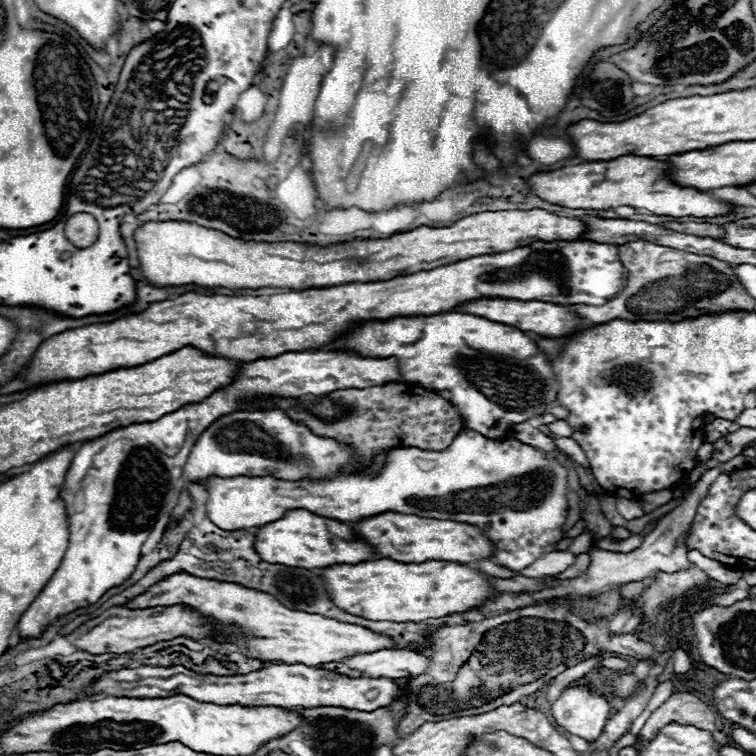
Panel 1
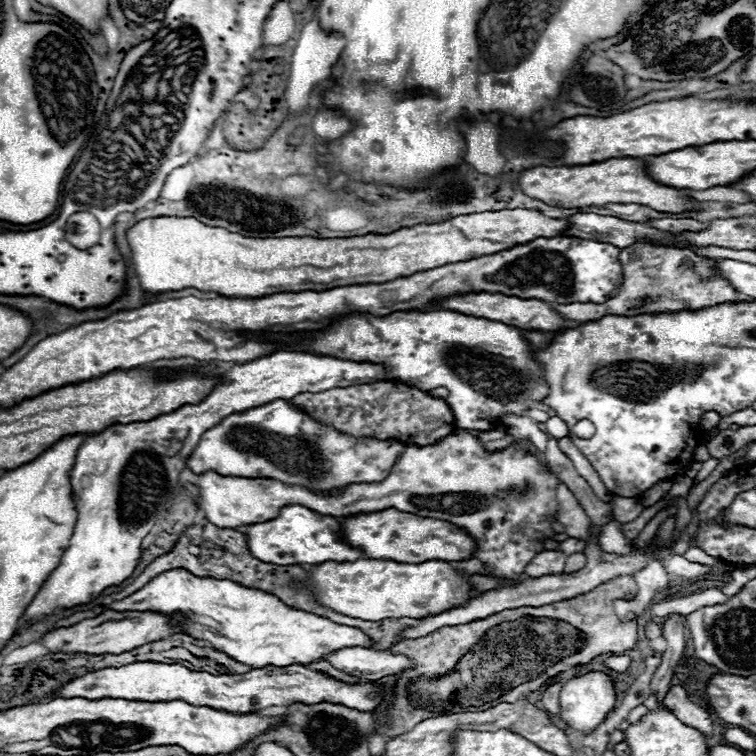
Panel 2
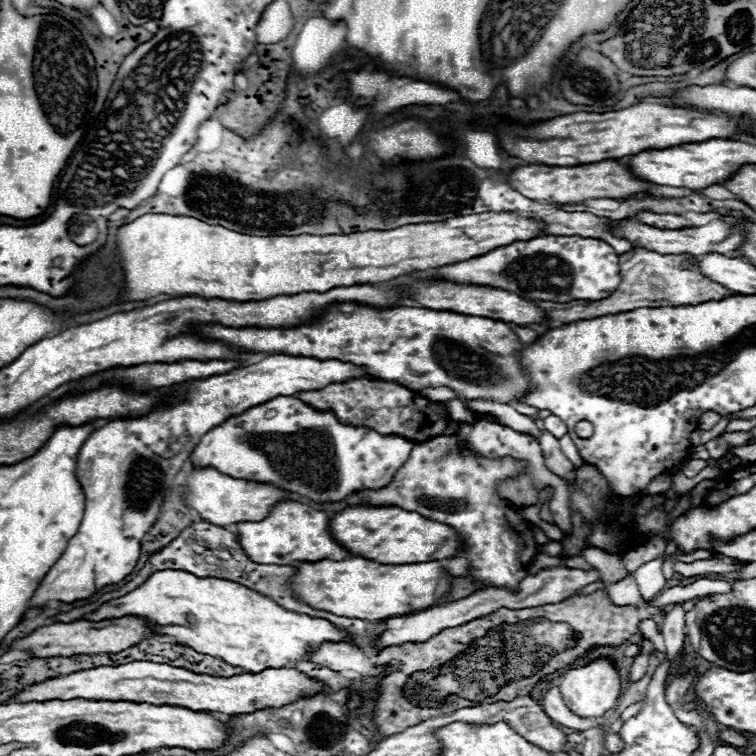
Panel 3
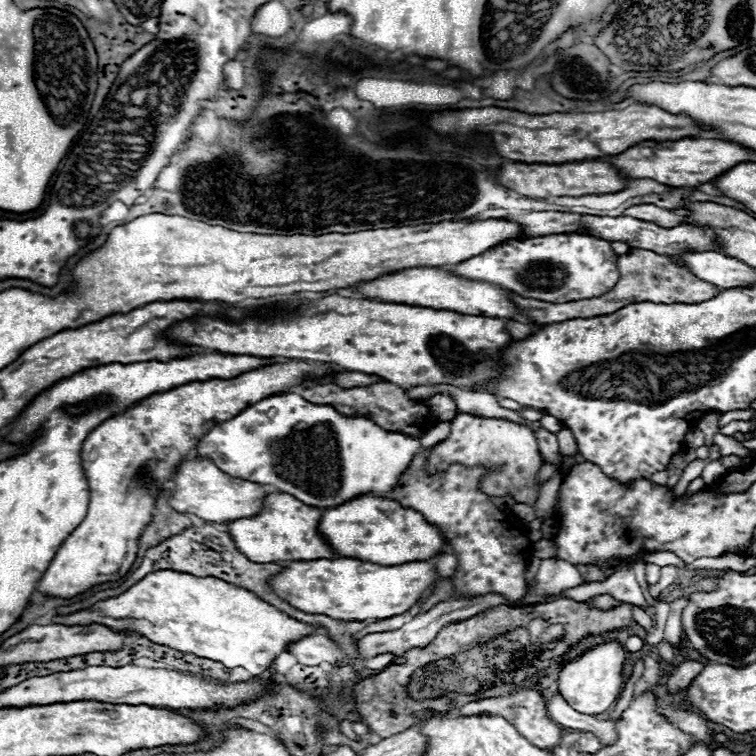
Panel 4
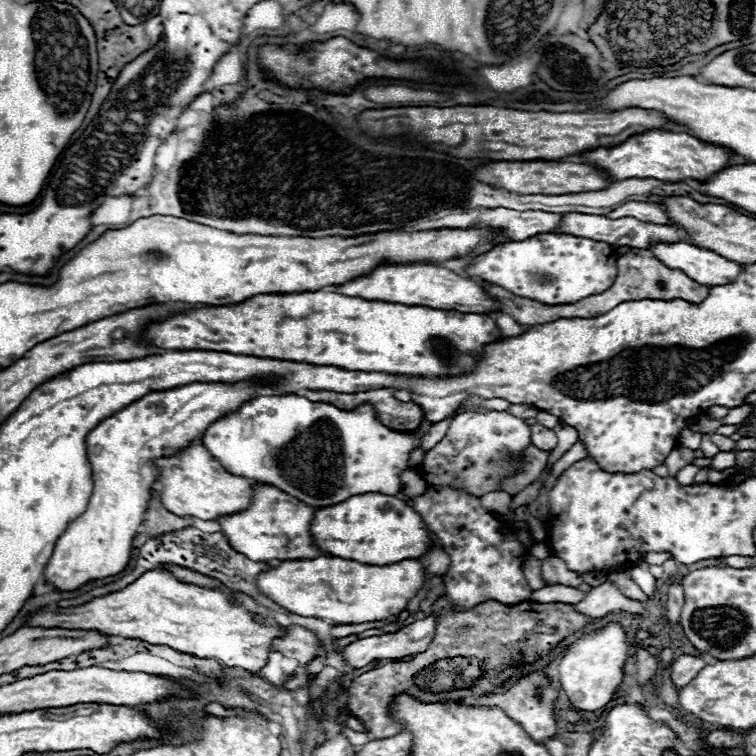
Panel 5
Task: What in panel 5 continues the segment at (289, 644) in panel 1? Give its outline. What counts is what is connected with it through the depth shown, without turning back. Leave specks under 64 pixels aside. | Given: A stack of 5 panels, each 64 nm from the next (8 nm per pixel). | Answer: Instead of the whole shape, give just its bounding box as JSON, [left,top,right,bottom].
[24,570,284,672]

